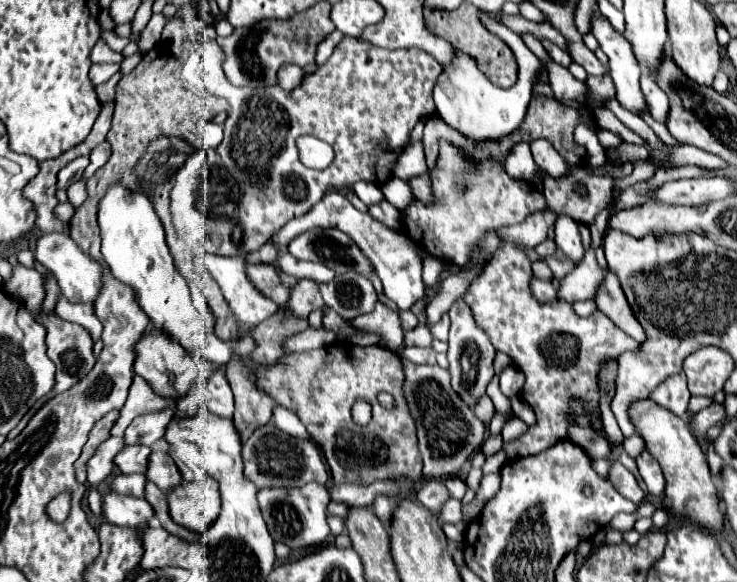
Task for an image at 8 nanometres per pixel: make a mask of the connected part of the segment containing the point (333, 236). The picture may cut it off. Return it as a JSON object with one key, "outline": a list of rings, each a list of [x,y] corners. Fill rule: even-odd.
{"outline":[[[313,229],[313,231],[307,231],[307,233],[301,233],[299,237],[295,237],[291,243],[289,243],[289,253],[297,259],[303,259],[303,261],[319,261],[323,265],[327,265],[329,269],[333,269],[335,273],[349,273],[349,271],[355,271],[363,277],[367,277],[373,287],[377,291],[381,291],[381,281],[379,277],[375,275],[375,267],[373,263],[369,261],[369,257],[359,249],[359,245],[349,237],[345,235],[343,231],[339,229]]]}

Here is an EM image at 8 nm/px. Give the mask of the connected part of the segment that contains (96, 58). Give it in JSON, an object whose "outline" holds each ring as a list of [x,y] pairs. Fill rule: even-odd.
{"outline":[[[95,45],[91,51],[91,61],[93,63],[121,63],[123,55],[109,49],[107,45]]]}

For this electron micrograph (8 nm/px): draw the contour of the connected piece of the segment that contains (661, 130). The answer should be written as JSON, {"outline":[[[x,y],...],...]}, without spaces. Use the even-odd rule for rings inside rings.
{"outline":[[[643,113],[641,115],[641,119],[657,133],[657,137],[661,139],[661,141],[665,141],[667,145],[671,145],[671,147],[679,147],[679,145],[683,145],[681,141],[677,141],[677,139],[671,139],[671,133],[667,131],[667,127],[665,125],[661,125],[661,123],[657,123],[653,117],[651,117],[651,113]]]}

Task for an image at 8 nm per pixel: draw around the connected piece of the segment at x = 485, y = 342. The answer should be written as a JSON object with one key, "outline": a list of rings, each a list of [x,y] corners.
{"outline":[[[457,299],[453,307],[449,309],[451,317],[451,329],[449,329],[449,351],[447,359],[451,363],[451,385],[453,389],[467,401],[467,405],[475,405],[475,401],[485,393],[485,387],[489,379],[493,377],[493,357],[495,357],[495,347],[491,345],[489,337],[485,331],[475,323],[473,311],[463,299]]]}

